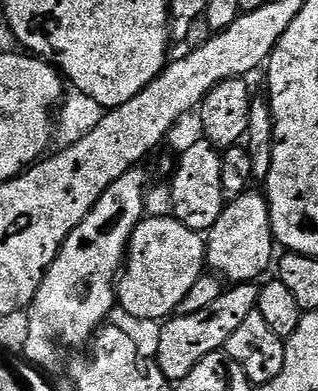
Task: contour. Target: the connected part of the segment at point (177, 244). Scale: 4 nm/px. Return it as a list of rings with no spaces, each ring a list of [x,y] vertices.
[[[166,217],[166,219],[149,218],[142,218],[129,242],[129,253],[117,286],[117,302],[120,310],[125,310],[133,319],[161,319],[160,321],[165,321],[180,308],[183,299],[195,289],[195,283],[199,281],[201,275],[206,274],[207,239],[202,232],[187,229],[187,225],[183,225],[172,217]]]

